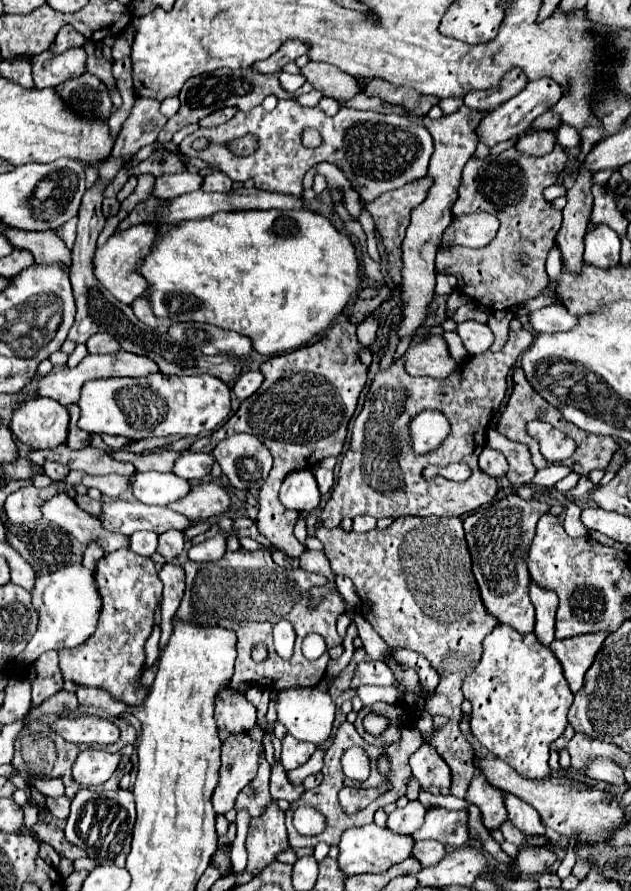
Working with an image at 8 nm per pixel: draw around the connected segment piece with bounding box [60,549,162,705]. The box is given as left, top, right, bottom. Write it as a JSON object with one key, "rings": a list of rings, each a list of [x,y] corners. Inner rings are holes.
{"rings":[[[118,549],[114,553],[108,553],[98,561],[96,583],[98,583],[98,589],[102,595],[102,613],[100,613],[98,629],[80,647],[60,651],[62,677],[66,681],[74,681],[76,685],[106,689],[112,697],[116,697],[118,701],[122,701],[126,705],[138,705],[146,697],[146,691],[140,687],[140,681],[138,681],[138,673],[144,667],[144,641],[142,641],[142,637],[148,637],[152,633],[154,613],[162,601],[162,583],[158,579],[158,573],[154,569],[152,559],[132,555],[132,551],[128,551],[128,549]]]}

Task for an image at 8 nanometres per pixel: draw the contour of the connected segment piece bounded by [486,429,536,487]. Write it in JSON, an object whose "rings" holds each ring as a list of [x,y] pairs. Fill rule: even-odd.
{"rings":[[[488,429],[486,433],[486,445],[500,451],[506,459],[508,459],[508,481],[514,485],[514,487],[520,487],[520,485],[526,485],[530,483],[530,479],[534,477],[536,469],[530,461],[530,451],[526,445],[522,443],[512,443],[510,439],[504,439],[504,435],[500,435],[498,431],[494,429]]]}

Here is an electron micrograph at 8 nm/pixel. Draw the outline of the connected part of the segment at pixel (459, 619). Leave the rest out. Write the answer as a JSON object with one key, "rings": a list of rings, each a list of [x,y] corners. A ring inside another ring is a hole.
{"rings":[[[400,517],[390,527],[382,531],[372,529],[368,533],[356,533],[356,531],[346,533],[340,527],[334,529],[318,527],[316,537],[324,545],[324,553],[330,559],[332,571],[350,577],[354,581],[356,593],[362,601],[362,615],[364,617],[368,615],[370,625],[382,637],[382,641],[390,649],[410,649],[424,655],[438,671],[439,685],[435,694],[425,700],[425,707],[430,715],[444,715],[450,721],[444,727],[436,727],[426,743],[434,747],[438,755],[448,763],[452,775],[450,793],[462,799],[466,795],[470,779],[476,773],[476,767],[474,767],[474,749],[458,729],[462,719],[461,705],[464,701],[461,685],[464,675],[468,675],[468,671],[472,671],[472,667],[476,667],[476,663],[480,661],[480,643],[484,635],[488,635],[488,631],[492,631],[492,627],[498,625],[498,619],[494,615],[488,615],[488,609],[484,607],[484,601],[480,597],[480,589],[472,573],[470,553],[464,539],[462,519],[460,517]]]}

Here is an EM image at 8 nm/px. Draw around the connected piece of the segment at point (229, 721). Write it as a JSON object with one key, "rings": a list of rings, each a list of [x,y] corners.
{"rings":[[[228,689],[216,701],[216,723],[220,731],[250,731],[256,725],[256,707],[238,691]]]}

